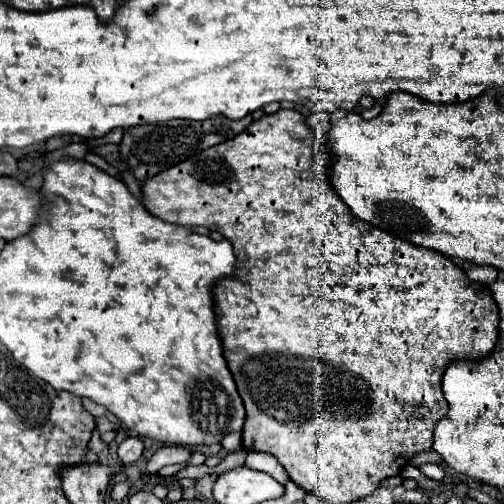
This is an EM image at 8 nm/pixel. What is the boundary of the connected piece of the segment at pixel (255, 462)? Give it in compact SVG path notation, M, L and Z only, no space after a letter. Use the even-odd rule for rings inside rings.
M249 452L245 466L253 468L253 470L261 470L261 472L273 476L273 478L275 478L277 482L281 482L281 484L289 482L287 472L285 472L283 466L277 462L277 458L271 456L271 454L265 454L265 452Z

